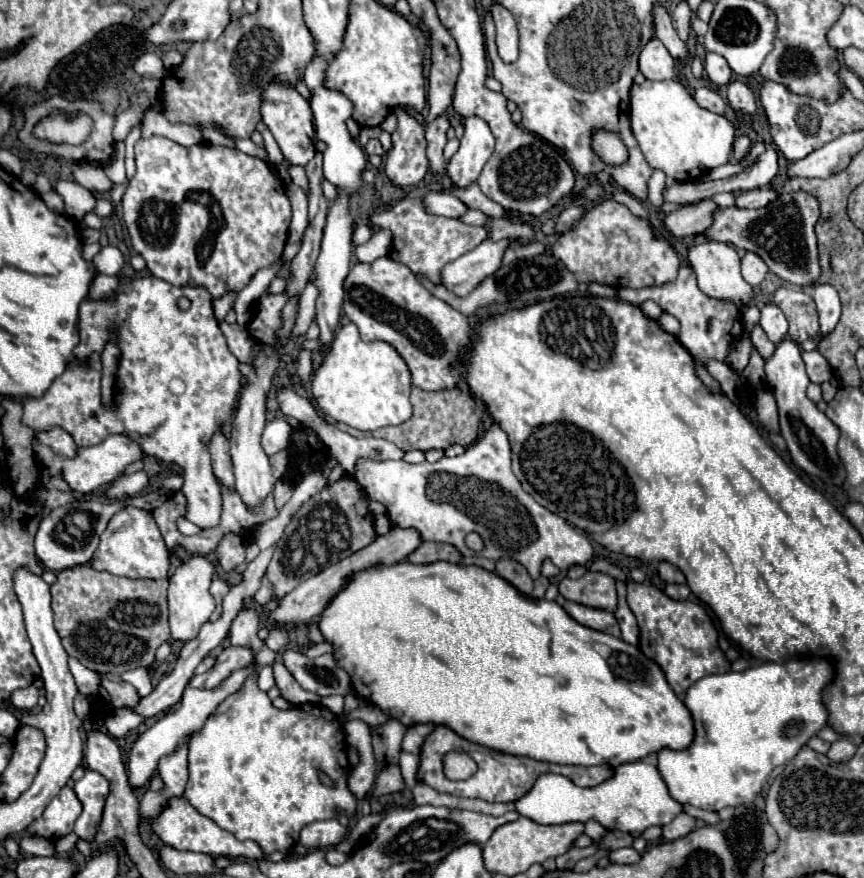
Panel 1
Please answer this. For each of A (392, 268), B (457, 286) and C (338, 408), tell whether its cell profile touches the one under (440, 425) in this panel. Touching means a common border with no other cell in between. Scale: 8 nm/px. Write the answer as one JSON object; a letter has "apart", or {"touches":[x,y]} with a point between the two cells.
{"A":{"touches":[433,390]},"B":"apart","C":{"touches":[383,426]}}

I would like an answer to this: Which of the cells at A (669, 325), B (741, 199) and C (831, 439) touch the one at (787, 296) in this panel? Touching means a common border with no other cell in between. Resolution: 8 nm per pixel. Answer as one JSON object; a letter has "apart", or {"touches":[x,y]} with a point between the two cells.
{"A":"apart","B":"apart","C":{"touches":[793,340]}}

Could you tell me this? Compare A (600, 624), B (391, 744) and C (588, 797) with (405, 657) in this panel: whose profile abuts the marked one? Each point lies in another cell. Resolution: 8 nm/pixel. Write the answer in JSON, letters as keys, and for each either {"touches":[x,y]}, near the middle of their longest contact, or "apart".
{"A":{"touches":[588,626]},"B":{"touches":[400,722]},"C":{"touches":[630,762]}}

